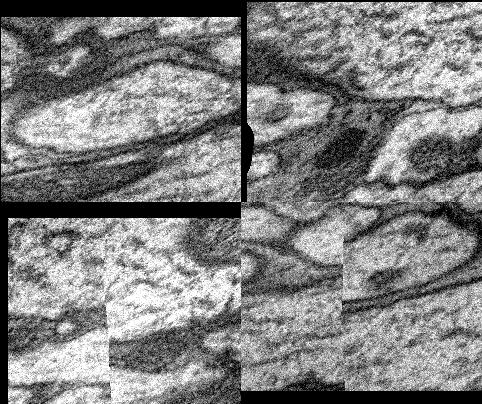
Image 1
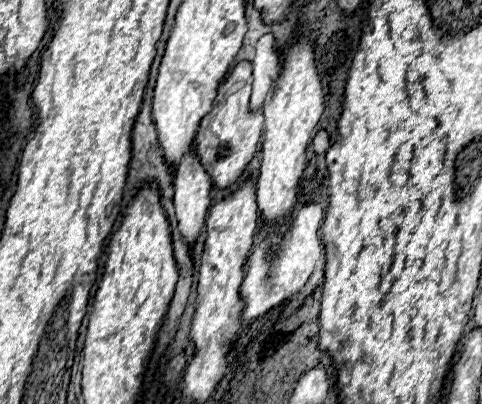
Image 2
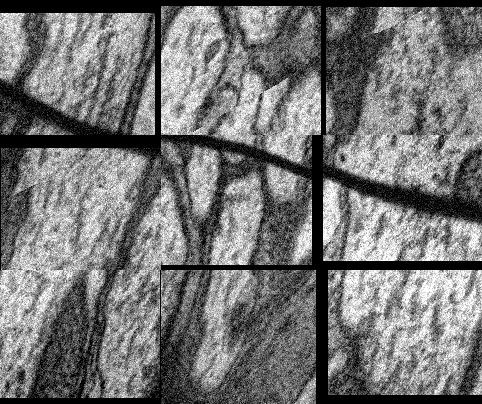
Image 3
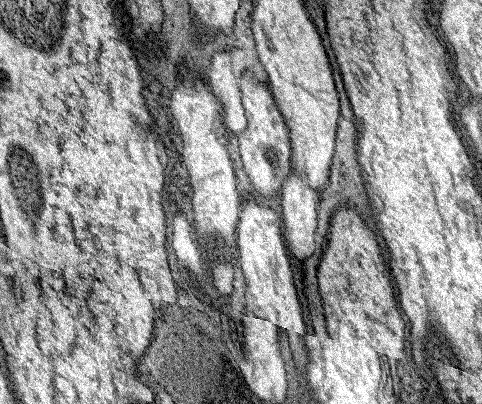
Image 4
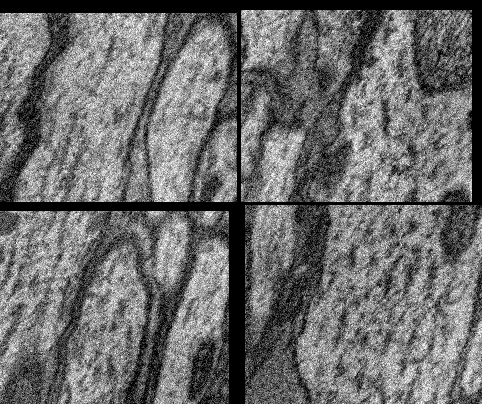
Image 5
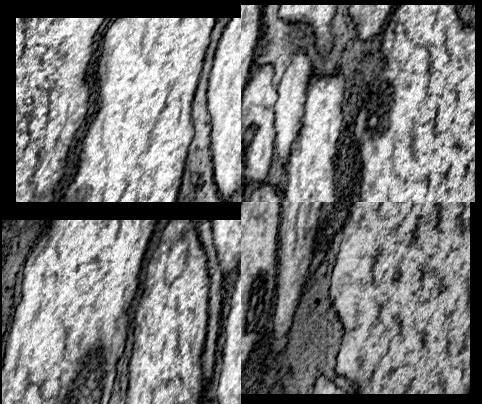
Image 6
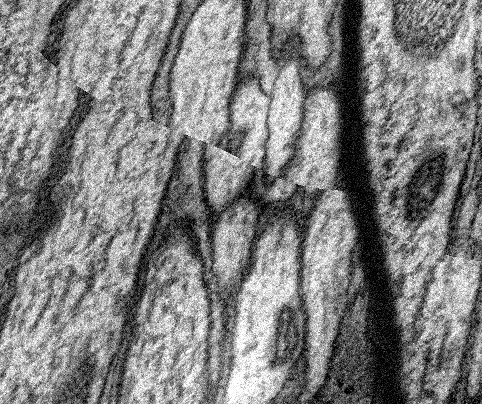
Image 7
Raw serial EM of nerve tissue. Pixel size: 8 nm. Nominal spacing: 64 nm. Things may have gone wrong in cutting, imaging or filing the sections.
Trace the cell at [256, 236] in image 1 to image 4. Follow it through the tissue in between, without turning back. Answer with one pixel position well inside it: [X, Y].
[299, 200]

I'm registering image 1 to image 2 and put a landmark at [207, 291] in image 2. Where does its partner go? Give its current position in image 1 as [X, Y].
[150, 28]

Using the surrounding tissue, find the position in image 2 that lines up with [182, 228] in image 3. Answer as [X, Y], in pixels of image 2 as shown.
[172, 256]

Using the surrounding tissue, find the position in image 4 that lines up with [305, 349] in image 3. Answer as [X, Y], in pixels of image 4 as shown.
[171, 358]

